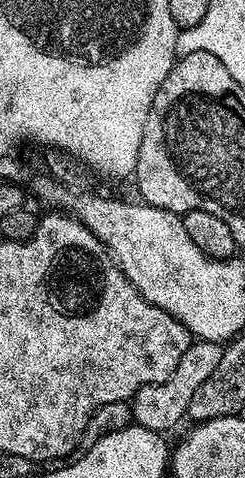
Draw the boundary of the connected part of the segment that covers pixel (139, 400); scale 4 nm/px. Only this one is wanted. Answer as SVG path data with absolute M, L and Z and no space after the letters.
M196 339L192 342L189 350L181 354L181 362L177 362L177 370L173 370L173 374L169 374L165 382L141 386L141 390L137 390L137 394L131 397L129 407L135 415L132 416L134 423L139 424L145 430L170 433L170 428L179 419L182 421L186 417L193 393L205 383L205 378L209 378L209 374L213 374L213 370L217 370L217 362L221 362L223 350L224 345L214 340Z

